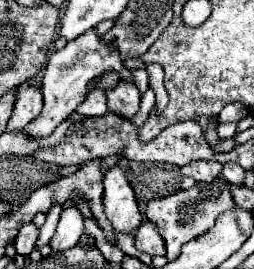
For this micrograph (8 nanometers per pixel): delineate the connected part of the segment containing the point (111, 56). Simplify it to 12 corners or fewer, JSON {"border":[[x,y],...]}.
{"border":[[85,31],[55,51],[43,111],[23,131],[49,135],[105,71],[133,82],[119,53]]}

